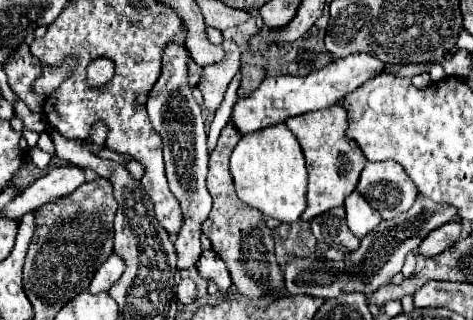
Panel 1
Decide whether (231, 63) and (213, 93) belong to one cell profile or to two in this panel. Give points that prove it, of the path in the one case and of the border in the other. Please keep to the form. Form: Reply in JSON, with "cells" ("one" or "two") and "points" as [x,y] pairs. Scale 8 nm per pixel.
{"cells":"one","points":[[224,78]]}

